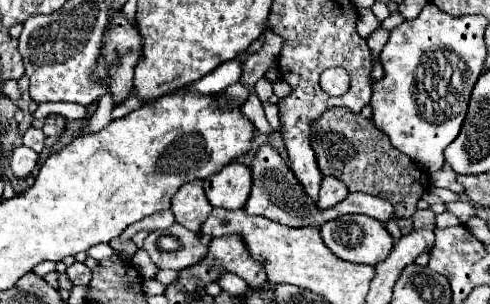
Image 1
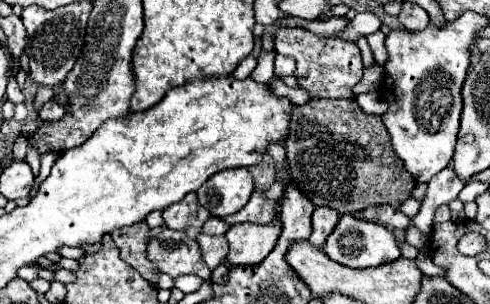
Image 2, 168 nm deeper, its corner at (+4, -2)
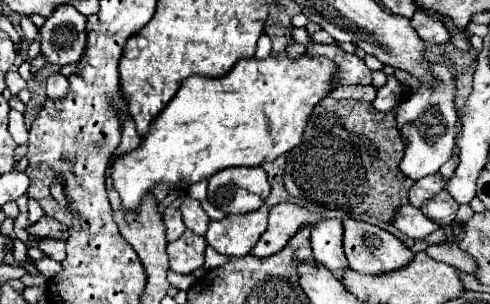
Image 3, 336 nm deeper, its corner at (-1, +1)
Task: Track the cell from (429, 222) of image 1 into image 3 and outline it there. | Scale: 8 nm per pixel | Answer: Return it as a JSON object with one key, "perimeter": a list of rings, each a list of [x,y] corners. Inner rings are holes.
{"perimeter":[[[438,173],[424,177],[424,179],[418,179],[414,183],[414,187],[410,189],[410,205],[420,207],[424,201],[434,197],[442,189],[444,189],[444,185],[442,185],[442,177],[438,177]]]}

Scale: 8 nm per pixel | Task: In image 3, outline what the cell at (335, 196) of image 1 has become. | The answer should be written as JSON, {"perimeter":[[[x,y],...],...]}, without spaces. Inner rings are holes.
{"perimeter":[[[320,219],[312,227],[312,251],[314,259],[330,269],[338,279],[348,267],[342,251],[342,221],[340,219]]]}

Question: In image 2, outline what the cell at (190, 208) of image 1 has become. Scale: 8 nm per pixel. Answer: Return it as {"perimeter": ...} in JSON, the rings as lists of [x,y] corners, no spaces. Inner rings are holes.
{"perimeter":[[[189,192],[181,204],[173,204],[165,208],[163,220],[173,230],[183,230],[187,236],[197,238],[201,232],[201,224],[209,218],[209,212],[199,204],[197,194]]]}

